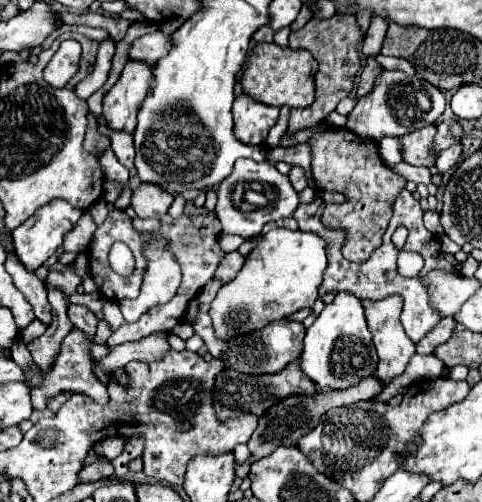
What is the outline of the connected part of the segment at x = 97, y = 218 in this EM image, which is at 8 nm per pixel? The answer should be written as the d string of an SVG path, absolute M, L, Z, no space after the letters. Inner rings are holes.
M102 199L94 203L88 209L88 213L93 218L94 222L96 222L95 224L97 226L100 226L104 222L104 220L107 218L107 215L109 213L107 202Z

